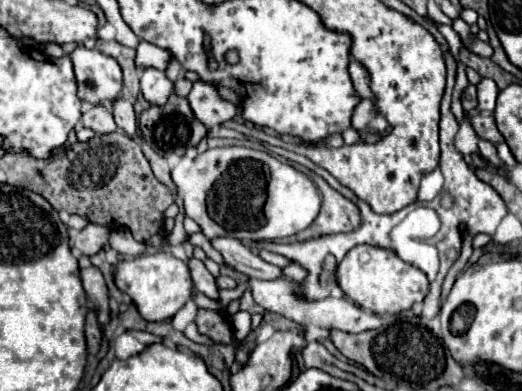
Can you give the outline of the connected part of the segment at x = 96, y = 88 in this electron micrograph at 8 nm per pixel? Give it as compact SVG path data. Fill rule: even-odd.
M78 46L72 54L74 74L78 82L78 96L90 106L112 106L122 92L122 68L120 64L96 48L88 50Z

